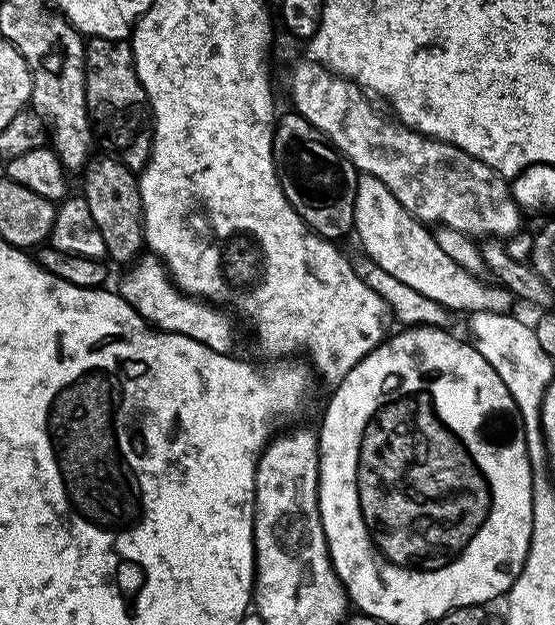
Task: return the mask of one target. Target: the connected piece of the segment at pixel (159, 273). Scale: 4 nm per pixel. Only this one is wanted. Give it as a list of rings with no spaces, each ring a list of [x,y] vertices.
[[[138,258],[126,270],[130,271],[121,279],[119,294],[140,313],[150,327],[158,331],[170,331],[179,333],[183,337],[191,337],[191,341],[199,341],[216,351],[232,352],[233,323],[229,320],[230,312],[204,299],[194,299],[192,295],[180,291],[160,259],[145,258]]]

